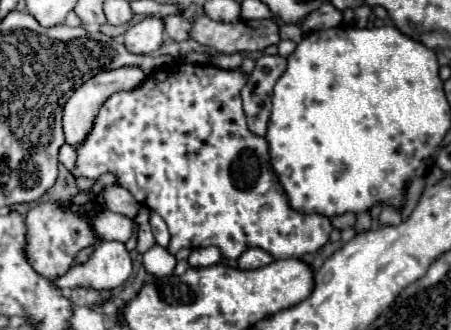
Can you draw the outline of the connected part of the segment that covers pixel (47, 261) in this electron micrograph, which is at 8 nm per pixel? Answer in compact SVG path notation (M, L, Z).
M56 201L40 203L40 205L32 207L26 215L26 223L28 223L28 243L26 243L28 263L32 263L32 267L48 279L66 275L68 269L72 267L78 251L96 241L90 221L86 217L72 215L70 211L62 209Z

